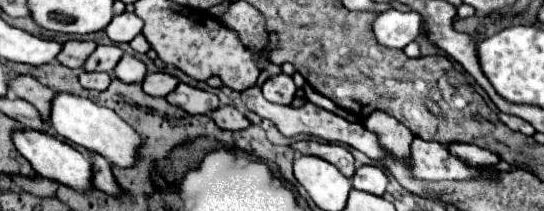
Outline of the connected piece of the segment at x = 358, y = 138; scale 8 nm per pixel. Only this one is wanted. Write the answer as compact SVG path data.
M259 85L249 87L247 91L243 91L243 93L241 93L241 99L243 99L243 103L247 105L249 111L257 113L259 117L271 119L285 137L293 137L293 135L305 133L305 135L313 135L313 137L325 139L325 141L329 141L329 143L345 143L345 145L349 145L349 147L353 147L353 149L359 149L361 153L365 153L365 155L371 157L371 159L379 159L379 157L385 159L385 157L389 157L389 153L379 147L377 135L371 133L371 131L367 131L361 123L351 123L351 121L347 121L347 119L343 119L343 117L339 117L339 115L333 115L333 113L329 113L329 111L325 111L325 109L313 105L313 103L305 103L305 105L301 105L301 107L283 107L283 105L269 103L269 101L265 101L265 97L261 95L261 87L259 87Z

